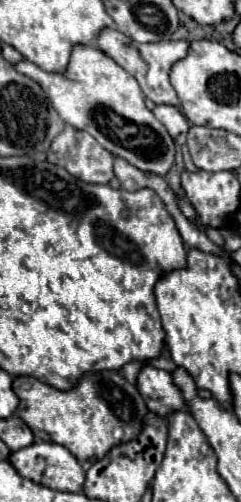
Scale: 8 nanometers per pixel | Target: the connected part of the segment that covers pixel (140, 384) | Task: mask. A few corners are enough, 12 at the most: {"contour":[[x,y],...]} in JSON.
{"contour":[[143,366],[137,390],[149,410],[171,414],[183,398],[171,374]]}

